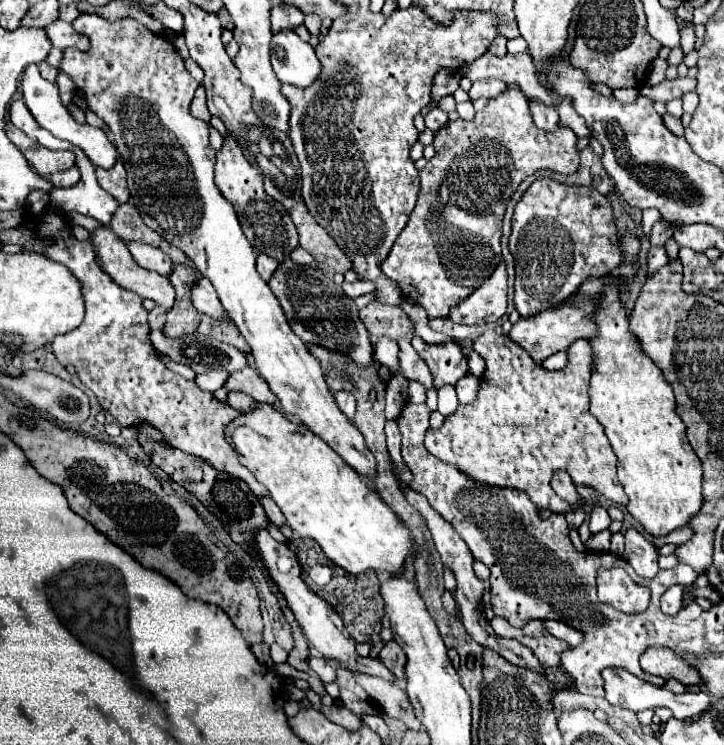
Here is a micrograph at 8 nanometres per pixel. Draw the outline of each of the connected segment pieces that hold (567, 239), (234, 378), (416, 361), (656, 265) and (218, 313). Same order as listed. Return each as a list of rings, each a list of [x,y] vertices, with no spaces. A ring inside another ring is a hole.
[[[552,177],[536,179],[518,201],[512,215],[512,235],[508,241],[508,249],[516,265],[514,305],[522,317],[530,317],[540,309],[562,303],[588,277],[612,273],[620,265],[618,227],[608,197],[592,191],[590,187],[572,187],[566,183],[558,183]]]
[[[244,367],[238,373],[232,373],[226,383],[224,389],[230,391],[244,391],[248,393],[254,401],[262,401],[262,403],[276,403],[274,393],[270,391],[268,383],[256,373],[256,369],[252,367]]]
[[[412,333],[398,341],[398,345],[400,345],[400,369],[402,369],[402,375],[412,379],[412,381],[418,381],[426,389],[430,389],[432,387],[432,373],[428,371],[428,365],[424,363],[424,359],[420,359],[418,351],[412,347],[410,339],[412,339]]]
[[[650,247],[650,253],[646,257],[646,263],[648,263],[648,277],[654,275],[654,271],[658,271],[660,267],[664,267],[668,263],[668,257],[666,257],[664,247]]]
[[[200,277],[200,279],[196,279],[192,283],[192,287],[190,287],[190,301],[204,315],[210,315],[214,319],[224,319],[226,317],[212,283],[208,279],[204,279],[204,277]]]

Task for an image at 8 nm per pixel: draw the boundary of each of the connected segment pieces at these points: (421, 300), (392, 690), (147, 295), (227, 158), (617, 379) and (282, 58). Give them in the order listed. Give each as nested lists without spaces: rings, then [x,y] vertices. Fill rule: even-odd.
[[[508,87],[496,97],[496,101],[490,101],[484,111],[476,113],[472,121],[448,121],[444,129],[434,133],[436,155],[420,171],[422,189],[416,207],[382,263],[384,275],[398,283],[406,301],[422,305],[430,319],[446,317],[448,309],[480,287],[502,261],[502,217],[516,187],[540,169],[550,169],[564,175],[576,173],[580,162],[577,143],[578,137],[562,125],[552,133],[538,129],[532,123],[532,115],[528,115],[528,99],[518,87]]]
[[[350,671],[350,673],[356,679],[356,683],[370,695],[370,699],[376,701],[376,705],[384,709],[384,713],[404,721],[408,725],[408,729],[422,727],[414,715],[414,707],[408,701],[406,691],[398,683],[388,681],[388,679],[380,679],[374,675],[360,675],[356,671]]]
[[[102,227],[98,229],[96,233],[92,233],[92,241],[94,241],[94,251],[96,251],[96,259],[100,263],[100,267],[120,285],[120,287],[126,287],[126,291],[132,291],[136,295],[140,295],[142,299],[152,299],[156,305],[160,307],[166,307],[170,309],[176,301],[176,293],[174,293],[174,287],[170,285],[170,281],[166,277],[162,277],[160,273],[156,271],[148,271],[148,269],[142,269],[134,263],[132,255],[128,253],[126,245],[108,229],[108,227]]]
[[[232,135],[224,137],[222,149],[216,153],[214,181],[220,193],[234,205],[242,231],[256,253],[266,253],[278,261],[284,261],[288,257],[288,251],[298,247],[298,233],[290,215],[282,209],[282,205],[268,197],[268,193],[264,191],[264,183],[260,179],[260,171],[256,171],[256,167],[252,167],[244,159],[244,153],[240,151],[240,145],[232,139]]]
[[[624,289],[604,291],[600,309],[596,311],[598,335],[592,339],[594,345],[594,371],[590,379],[590,413],[604,425],[606,437],[618,457],[620,483],[630,497],[628,511],[652,537],[666,537],[690,523],[692,515],[698,515],[702,507],[702,465],[686,439],[686,425],[676,415],[674,393],[658,367],[640,353],[636,337],[628,329],[628,319],[622,301]]]
[[[284,29],[272,37],[270,57],[280,83],[304,89],[320,77],[322,63],[316,59],[314,49],[292,29]]]

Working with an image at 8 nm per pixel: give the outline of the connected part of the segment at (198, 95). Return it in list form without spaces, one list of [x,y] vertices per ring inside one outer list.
[[[200,85],[195,92],[194,98],[190,104],[190,113],[205,122],[209,122],[211,114],[207,107],[207,96],[203,85]]]

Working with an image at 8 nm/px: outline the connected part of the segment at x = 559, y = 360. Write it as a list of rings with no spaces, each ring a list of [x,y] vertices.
[[[560,351],[560,353],[556,353],[554,357],[550,357],[548,361],[544,361],[542,365],[546,367],[546,369],[562,369],[564,365],[568,363],[568,351]]]

